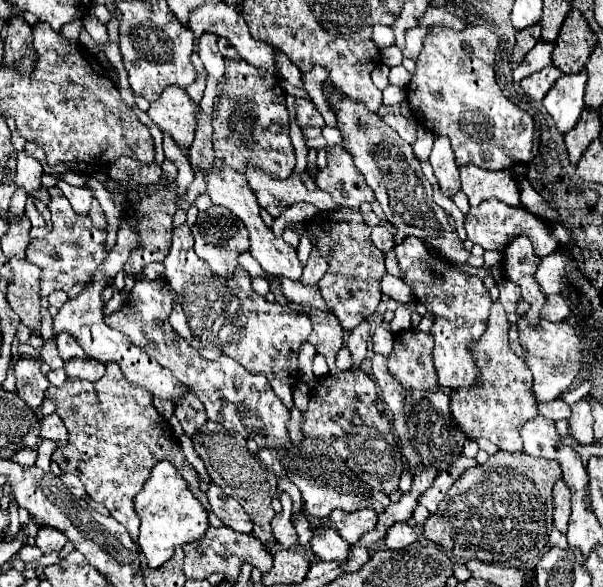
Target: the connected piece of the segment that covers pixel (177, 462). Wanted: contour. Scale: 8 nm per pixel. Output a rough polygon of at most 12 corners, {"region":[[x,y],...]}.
{"region":[[108,363],[48,387],[70,443],[52,459],[138,539],[134,497],[170,461],[210,511],[152,405]]}

